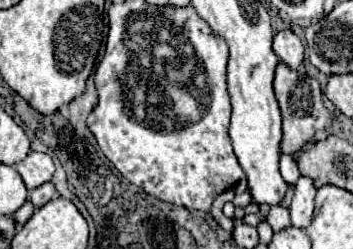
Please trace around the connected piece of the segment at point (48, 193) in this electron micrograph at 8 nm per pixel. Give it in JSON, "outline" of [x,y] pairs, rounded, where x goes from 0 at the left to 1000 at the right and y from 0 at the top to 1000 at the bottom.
{"outline":[[[130,731],[130,739],[108,747],[108,755],[96,755],[96,763],[85,771],[85,787],[79,787],[79,803],[96,819],[96,835],[125,827],[125,819],[142,811],[147,795],[159,795],[159,755],[153,755],[147,731]]]}

